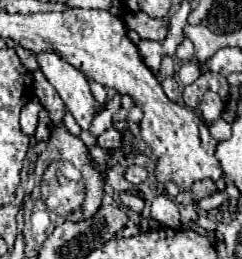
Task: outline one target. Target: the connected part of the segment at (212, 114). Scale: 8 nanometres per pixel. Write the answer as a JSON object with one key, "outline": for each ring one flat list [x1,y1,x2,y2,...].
{"outline":[[208,91,208,93,204,95,202,103,200,103,200,111,202,111,204,123,206,123,206,125,216,123,216,121,220,119,220,115,222,115,222,109,224,109,224,103,222,103,222,99,218,97,218,93]]}

